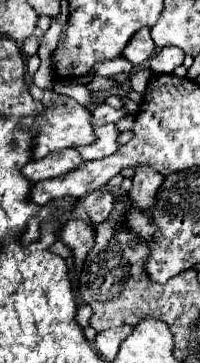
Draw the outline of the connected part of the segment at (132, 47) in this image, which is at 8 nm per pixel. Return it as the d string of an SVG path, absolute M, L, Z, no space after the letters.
M140 28L122 50L122 58L126 58L132 64L142 64L154 52L156 52L156 46L154 46L154 40L150 38L150 28Z

